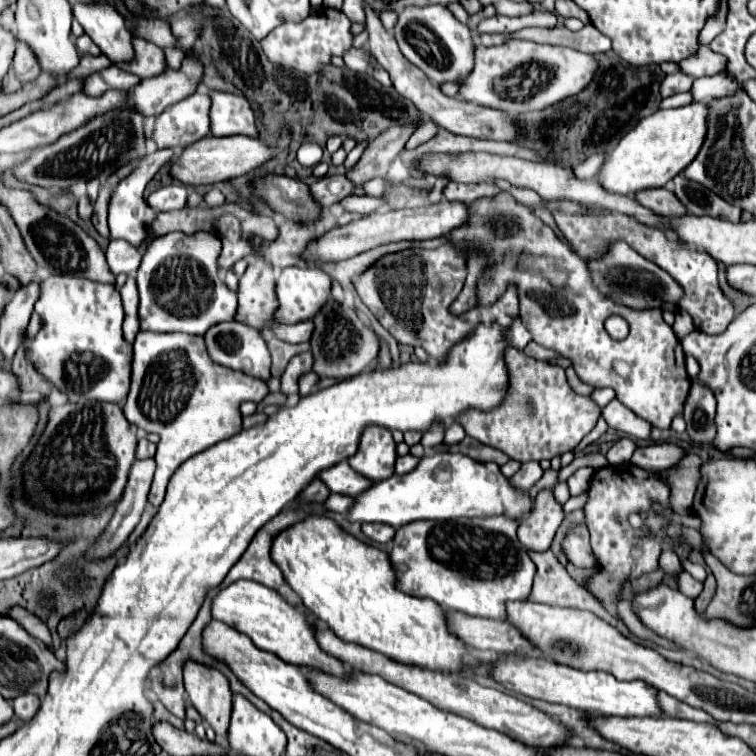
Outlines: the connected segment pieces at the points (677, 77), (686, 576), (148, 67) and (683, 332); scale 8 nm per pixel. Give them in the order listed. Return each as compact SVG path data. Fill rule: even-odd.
M674 73L674 75L668 75L662 81L660 95L662 97L670 97L670 95L676 95L676 93L690 91L690 87L692 87L692 79L686 73Z
M682 571L678 575L678 589L684 593L684 595L690 595L690 597L698 597L702 593L702 583L696 581L690 573Z
M132 39L132 43L134 43L136 59L134 59L134 63L120 65L122 69L126 69L130 73L146 73L146 75L162 75L168 69L164 51L160 47L144 41L144 39Z
M678 309L678 311L676 311L676 321L674 321L672 329L674 329L674 333L678 335L678 339L686 337L688 333L692 333L692 331L694 331L692 317L690 317L690 315L688 315L684 309Z

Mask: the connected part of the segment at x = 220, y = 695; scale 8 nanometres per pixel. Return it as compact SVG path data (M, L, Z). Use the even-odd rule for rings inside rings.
M186 663L184 685L192 705L198 709L202 719L210 723L216 735L226 737L232 715L232 693L228 679L204 665Z

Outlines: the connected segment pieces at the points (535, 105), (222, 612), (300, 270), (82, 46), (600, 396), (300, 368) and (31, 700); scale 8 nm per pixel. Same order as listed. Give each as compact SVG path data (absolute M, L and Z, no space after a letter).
M508 39L496 47L480 45L476 49L476 65L460 87L460 97L506 113L542 111L584 91L592 83L596 71L598 61L576 49L538 45L526 39Z
M234 581L232 585L220 589L216 597L212 599L212 619L224 621L226 625L250 637L250 641L258 649L270 651L288 663L304 665L312 669L324 669L338 677L344 677L348 673L342 661L334 659L332 655L326 655L318 647L314 639L314 629L304 617L304 609L300 605L288 603L278 591L266 585L260 585L254 581Z
M286 267L282 269L276 295L284 323L312 319L330 297L332 279L320 267Z
M82 35L76 39L76 47L80 53L90 53L90 55L100 55L100 49L94 45L94 41L88 35Z
M612 388L594 389L592 395L590 395L590 399L592 399L594 403L598 403L598 407L606 407L606 405L614 399L614 391L612 391Z
M309 352L294 355L282 375L282 393L287 397L287 406L295 406L299 402L298 380L304 373L310 373L314 365L314 355Z
M26 693L26 695L18 697L18 699L14 699L14 715L24 723L30 721L36 715L38 709L40 709L40 699L36 695Z

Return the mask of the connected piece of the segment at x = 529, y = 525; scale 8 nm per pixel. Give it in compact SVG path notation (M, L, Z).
M542 489L534 499L534 509L520 521L518 541L532 551L546 551L554 539L556 529L564 519L562 505L554 499L552 489Z

